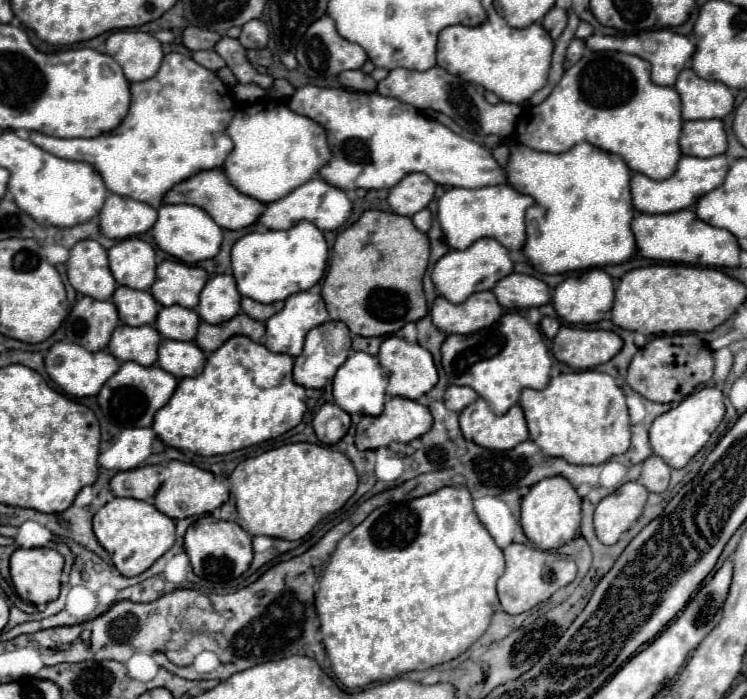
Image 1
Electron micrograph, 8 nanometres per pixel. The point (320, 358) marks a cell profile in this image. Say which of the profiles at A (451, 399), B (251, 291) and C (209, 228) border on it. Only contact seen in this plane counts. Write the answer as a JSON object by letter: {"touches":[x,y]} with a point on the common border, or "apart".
{"A":"apart","B":"apart","C":"apart"}

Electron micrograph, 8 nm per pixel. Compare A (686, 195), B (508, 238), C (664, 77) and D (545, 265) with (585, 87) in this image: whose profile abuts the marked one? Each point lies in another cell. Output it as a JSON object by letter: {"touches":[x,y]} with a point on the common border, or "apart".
{"A":{"touches":[659,179]},"B":"apart","C":{"touches":[638,57]},"D":{"touches":[574,145]}}

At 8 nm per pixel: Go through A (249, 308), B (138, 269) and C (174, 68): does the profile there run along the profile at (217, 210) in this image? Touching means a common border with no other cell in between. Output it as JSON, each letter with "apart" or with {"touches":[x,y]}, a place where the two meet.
{"A":"apart","B":"apart","C":{"touches":[186,178]}}

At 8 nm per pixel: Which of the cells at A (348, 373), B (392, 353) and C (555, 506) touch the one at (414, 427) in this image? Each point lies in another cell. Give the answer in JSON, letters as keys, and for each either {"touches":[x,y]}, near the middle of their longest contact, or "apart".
{"A":{"touches":[380,412]},"B":{"touches":[402,397]},"C":"apart"}

